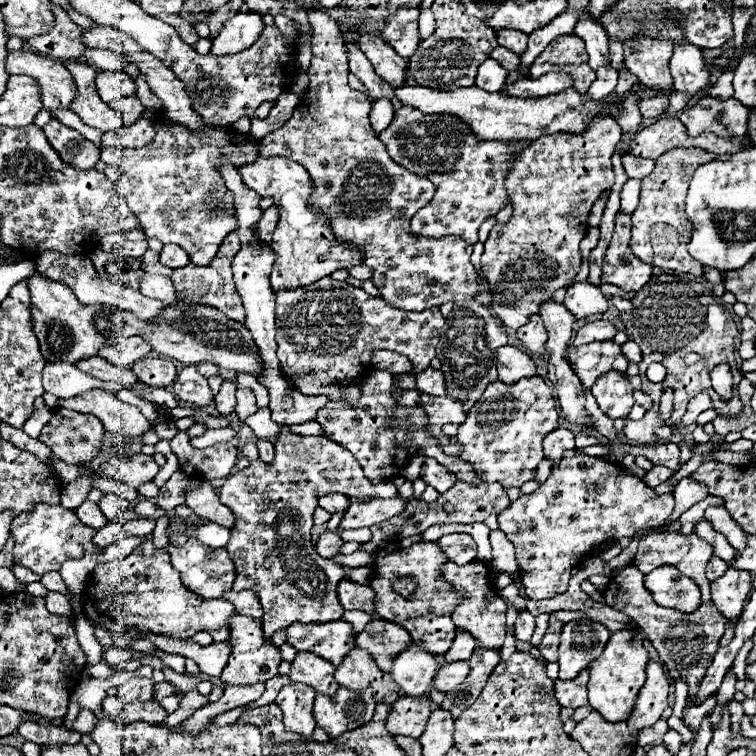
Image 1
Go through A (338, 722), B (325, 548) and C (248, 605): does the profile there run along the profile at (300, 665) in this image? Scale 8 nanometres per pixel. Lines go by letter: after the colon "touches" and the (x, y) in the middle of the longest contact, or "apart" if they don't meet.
A: touches (328, 694)
B: apart
C: apart

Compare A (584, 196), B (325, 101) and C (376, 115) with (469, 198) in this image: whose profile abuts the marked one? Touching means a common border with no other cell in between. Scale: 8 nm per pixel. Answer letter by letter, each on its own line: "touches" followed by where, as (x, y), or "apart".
A: touches (510, 170)
B: touches (423, 205)
C: touches (389, 123)

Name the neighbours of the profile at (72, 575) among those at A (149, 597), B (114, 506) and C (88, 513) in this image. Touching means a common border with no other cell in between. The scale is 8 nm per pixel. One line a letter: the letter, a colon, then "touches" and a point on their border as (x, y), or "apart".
A: touches (90, 577)
B: apart
C: apart

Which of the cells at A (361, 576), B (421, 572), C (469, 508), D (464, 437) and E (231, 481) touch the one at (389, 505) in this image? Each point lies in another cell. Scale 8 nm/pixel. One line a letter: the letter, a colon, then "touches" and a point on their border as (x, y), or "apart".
A: apart
B: apart
C: touches (389, 518)
D: apart
E: touches (374, 498)

